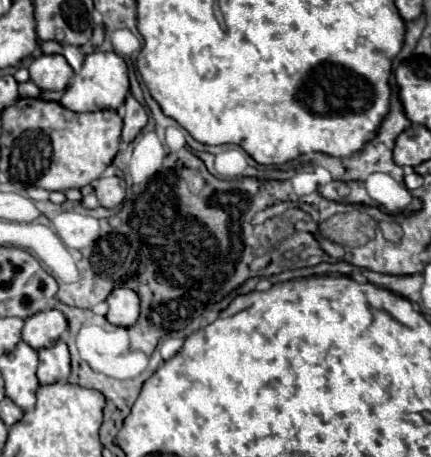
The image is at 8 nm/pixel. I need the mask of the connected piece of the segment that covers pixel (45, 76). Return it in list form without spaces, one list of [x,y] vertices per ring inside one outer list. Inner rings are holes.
[[[40,55],[38,59],[32,61],[28,71],[30,79],[40,89],[52,89],[52,91],[66,89],[70,77],[74,75],[72,67],[62,55]]]

